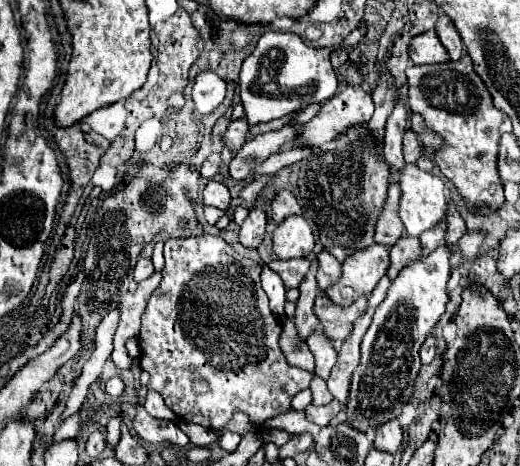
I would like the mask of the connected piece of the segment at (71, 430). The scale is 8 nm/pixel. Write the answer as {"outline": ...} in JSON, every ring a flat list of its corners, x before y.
{"outline":[[73,414,69,418,63,420,63,424,57,428,57,434,55,434,55,442,57,440,65,440,65,438,73,438,77,436,81,430,81,414]]}

